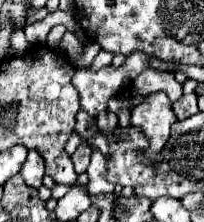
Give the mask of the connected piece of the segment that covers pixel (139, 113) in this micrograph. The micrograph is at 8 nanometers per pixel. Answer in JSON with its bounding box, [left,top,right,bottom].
[132,93,176,159]

